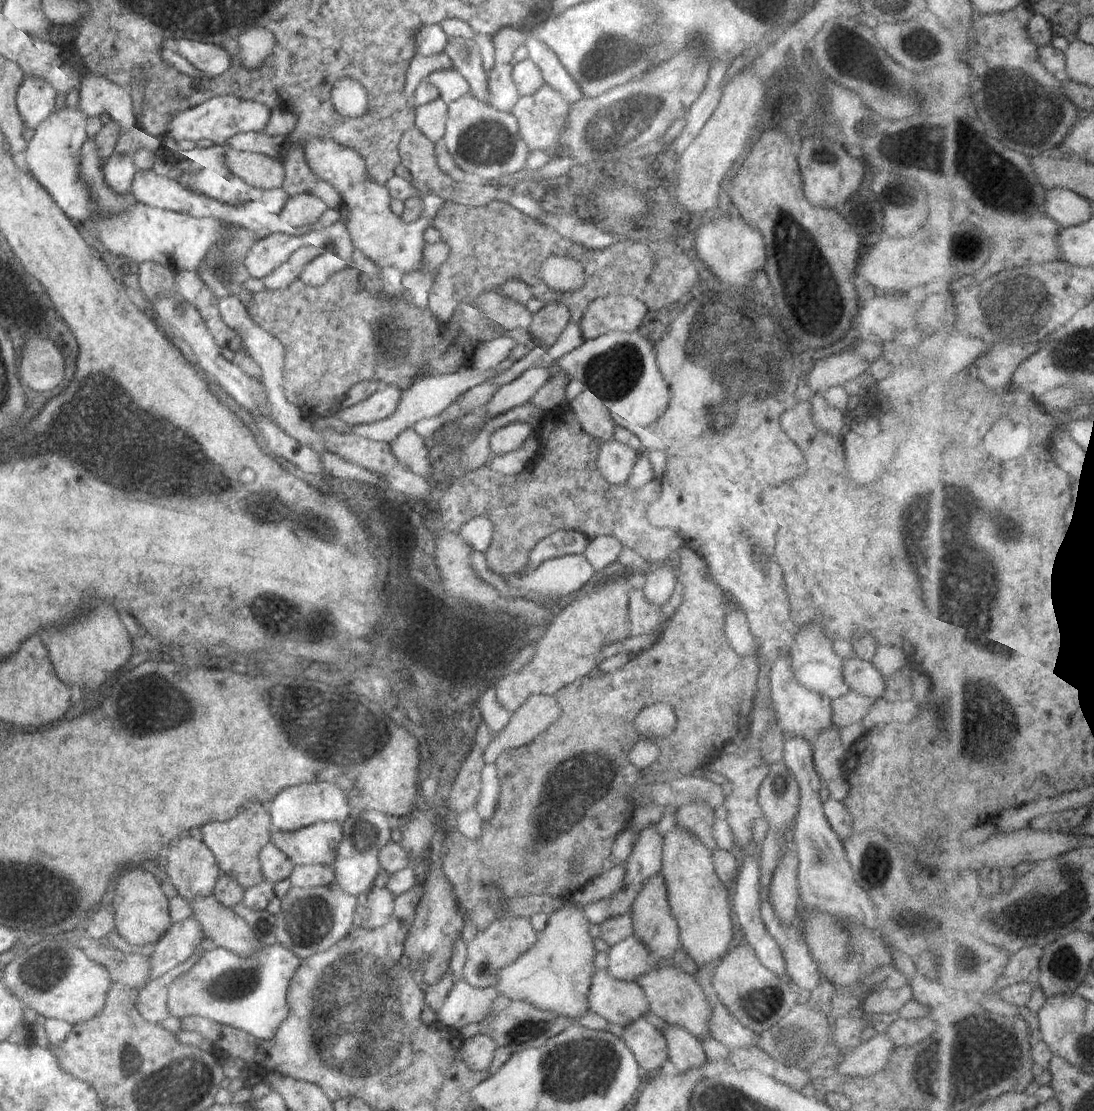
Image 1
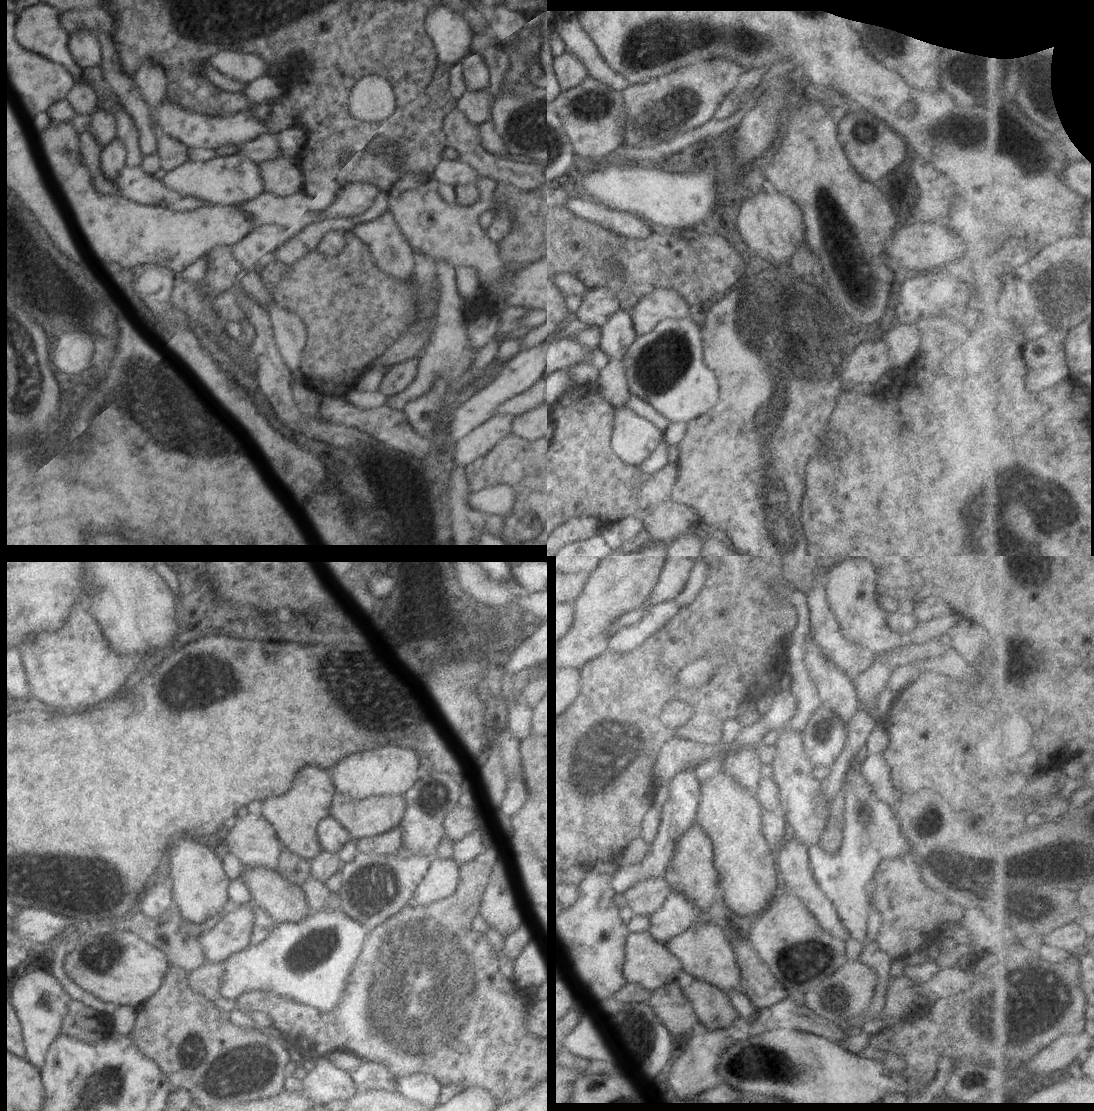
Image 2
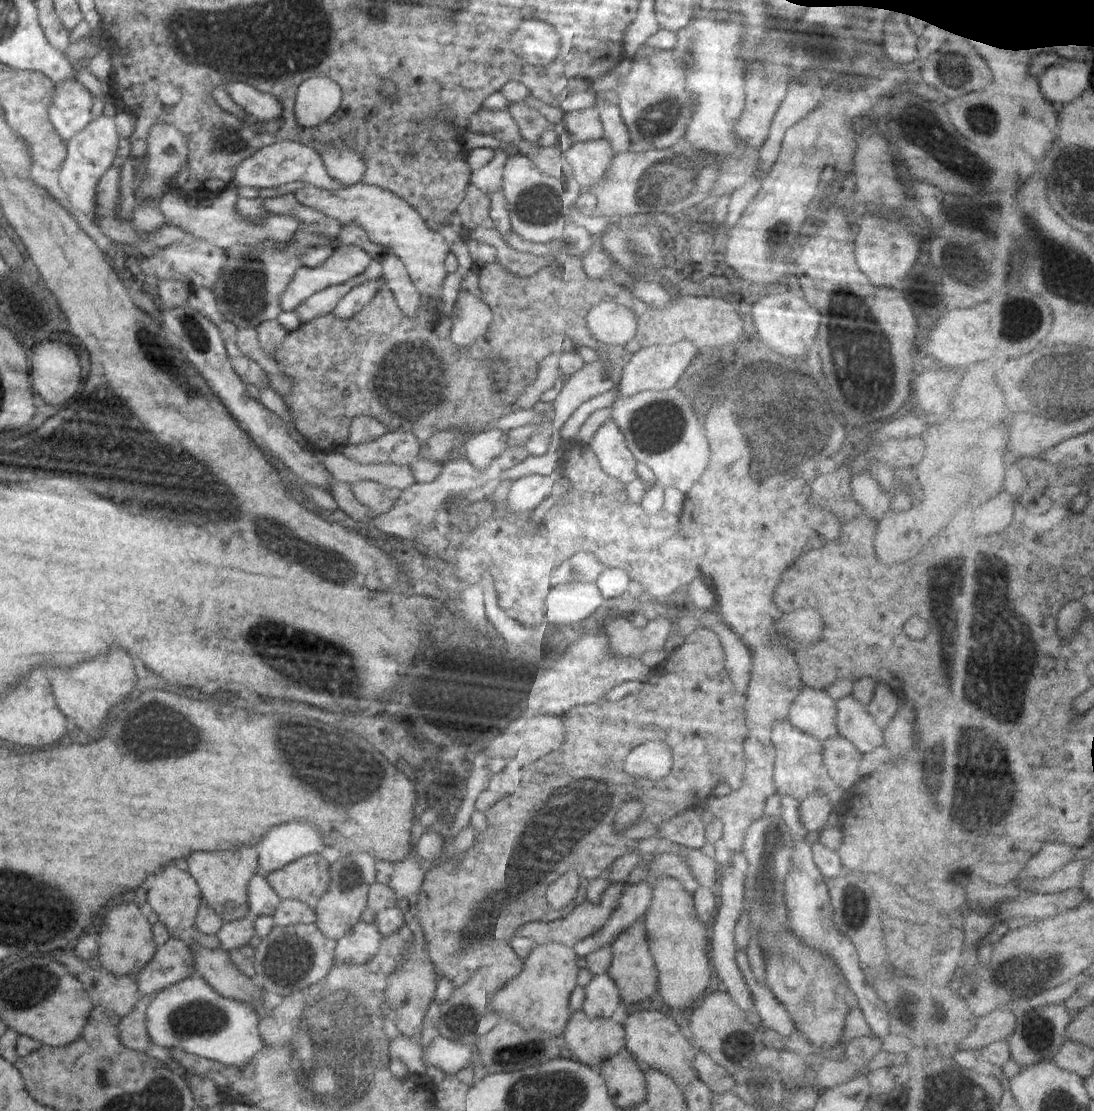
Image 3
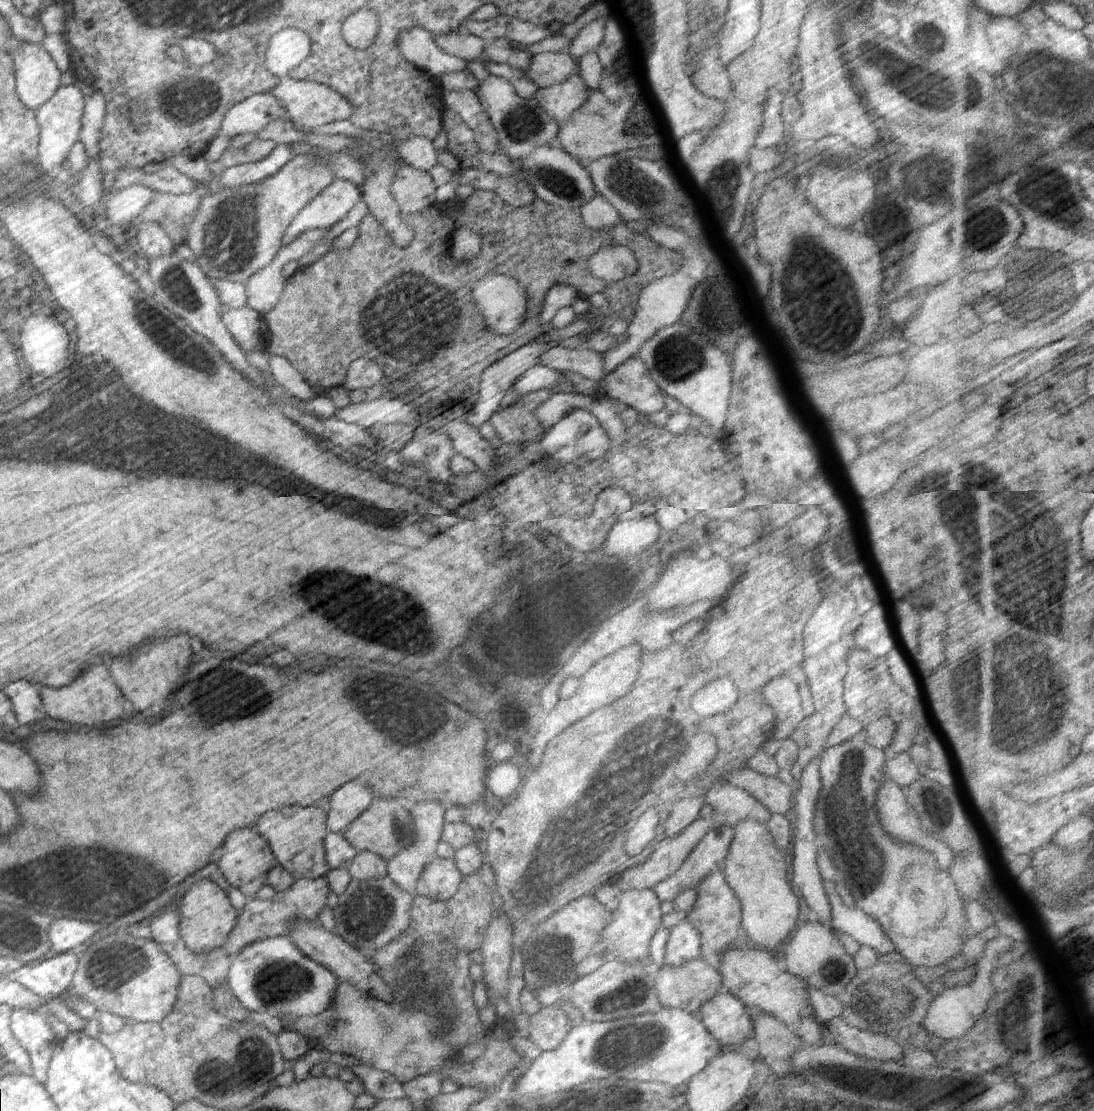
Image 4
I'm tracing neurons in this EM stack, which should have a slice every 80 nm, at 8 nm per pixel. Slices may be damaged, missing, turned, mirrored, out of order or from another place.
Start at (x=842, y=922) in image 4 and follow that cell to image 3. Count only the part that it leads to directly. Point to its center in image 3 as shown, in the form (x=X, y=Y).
(x=774, y=1016)

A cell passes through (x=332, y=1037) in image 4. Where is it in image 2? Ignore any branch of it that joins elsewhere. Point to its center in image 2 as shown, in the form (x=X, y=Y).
(x=424, y=997)

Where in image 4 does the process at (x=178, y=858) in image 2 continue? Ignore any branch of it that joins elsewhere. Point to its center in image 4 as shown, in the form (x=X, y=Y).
(x=206, y=920)

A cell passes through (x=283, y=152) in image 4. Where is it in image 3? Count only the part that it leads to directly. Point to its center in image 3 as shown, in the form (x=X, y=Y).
(x=221, y=225)

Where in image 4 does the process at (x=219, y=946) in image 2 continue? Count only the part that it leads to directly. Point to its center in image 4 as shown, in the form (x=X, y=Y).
(x=262, y=919)

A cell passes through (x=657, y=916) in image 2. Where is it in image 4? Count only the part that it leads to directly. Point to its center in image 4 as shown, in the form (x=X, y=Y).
(x=684, y=946)

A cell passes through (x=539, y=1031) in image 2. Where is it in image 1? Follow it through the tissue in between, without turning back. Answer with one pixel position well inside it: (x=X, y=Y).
(x=477, y=1053)

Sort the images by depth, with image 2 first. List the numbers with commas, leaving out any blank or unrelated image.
2, 1, 3, 4

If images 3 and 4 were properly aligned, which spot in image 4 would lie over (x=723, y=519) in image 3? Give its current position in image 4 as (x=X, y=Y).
(x=755, y=438)

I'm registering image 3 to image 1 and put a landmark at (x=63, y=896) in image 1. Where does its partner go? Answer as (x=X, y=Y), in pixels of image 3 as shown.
(x=43, y=913)

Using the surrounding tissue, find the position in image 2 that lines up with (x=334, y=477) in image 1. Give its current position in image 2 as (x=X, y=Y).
(x=355, y=453)

